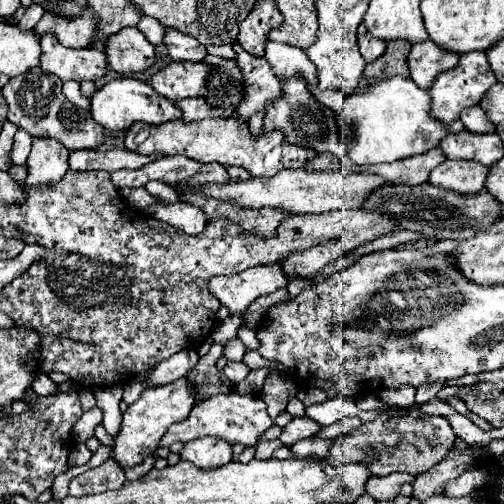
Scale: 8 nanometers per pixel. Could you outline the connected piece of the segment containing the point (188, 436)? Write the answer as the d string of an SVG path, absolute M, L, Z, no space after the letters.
M233 389L229 394L216 394L197 403L184 422L178 422L168 428L168 432L160 440L160 446L172 446L174 442L186 444L202 436L216 436L228 440L230 444L240 442L244 446L254 446L258 442L258 436L264 434L273 424L260 394L239 394Z

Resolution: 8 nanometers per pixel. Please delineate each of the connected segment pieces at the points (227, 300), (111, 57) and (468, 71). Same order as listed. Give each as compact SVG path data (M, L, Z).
M254 266L236 276L212 276L208 290L220 304L228 306L230 314L244 312L258 296L270 294L278 286L284 286L286 278L280 266Z
M122 28L112 40L108 40L106 56L110 68L120 74L134 74L148 70L154 60L154 46L138 28Z
M468 52L468 54L460 56L458 68L440 74L436 78L434 86L428 90L428 94L432 96L432 116L440 118L442 124L452 124L454 120L458 120L458 116L464 108L468 108L472 104L478 104L496 82L498 80L496 80L484 52L482 54L480 52Z

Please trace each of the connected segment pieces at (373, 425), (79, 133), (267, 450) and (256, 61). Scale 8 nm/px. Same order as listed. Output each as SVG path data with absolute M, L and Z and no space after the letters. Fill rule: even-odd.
M408 412L404 416L382 414L376 420L362 424L352 434L336 438L330 448L328 462L340 464L350 460L360 460L360 462L368 462L372 474L376 476L388 476L392 472L408 472L418 476L428 472L434 464L438 464L454 446L454 440L456 440L456 434L444 416L424 416L414 412ZM364 446L372 446L380 450L380 458L366 456Z
M38 66L20 76L10 78L8 84L2 88L2 94L10 108L8 120L18 128L26 130L32 138L54 138L68 150L96 148L98 144L104 142L104 130L92 120L90 112L74 106L64 96L60 80L56 80L56 76L48 76L40 72Z
M278 440L260 442L260 444L256 444L256 456L254 456L254 458L260 458L260 460L272 458L272 452L274 452L276 448L280 448L280 442L278 442Z
M234 44L234 50L238 54L236 64L242 70L244 78L244 100L236 110L238 120L248 122L248 118L256 110L266 110L266 104L280 98L280 80L276 78L264 56L248 56L248 52L244 52L244 48L240 48L238 44Z

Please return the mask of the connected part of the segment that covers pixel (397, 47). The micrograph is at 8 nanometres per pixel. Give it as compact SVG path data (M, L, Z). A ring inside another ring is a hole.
M392 40L386 46L384 56L380 56L380 60L374 60L370 64L366 64L364 68L364 80L384 80L390 76L410 76L408 66L406 66L406 58L410 52L410 44L408 42L400 42L400 40Z

